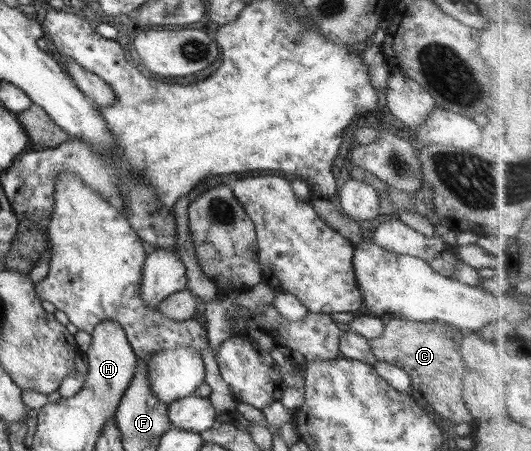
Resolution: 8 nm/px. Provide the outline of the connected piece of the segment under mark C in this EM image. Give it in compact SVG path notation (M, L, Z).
M390 317L385 320L384 332L374 338L370 343L372 353L378 361L387 362L405 370L410 375L410 395L422 408L428 406L428 410L435 412L437 418L441 417L451 425L459 422L474 422L473 415L468 406L462 400L462 372L468 365L460 347L459 338L450 338L452 334L460 334L458 330L452 330L452 326L442 321L414 322L407 319Z

